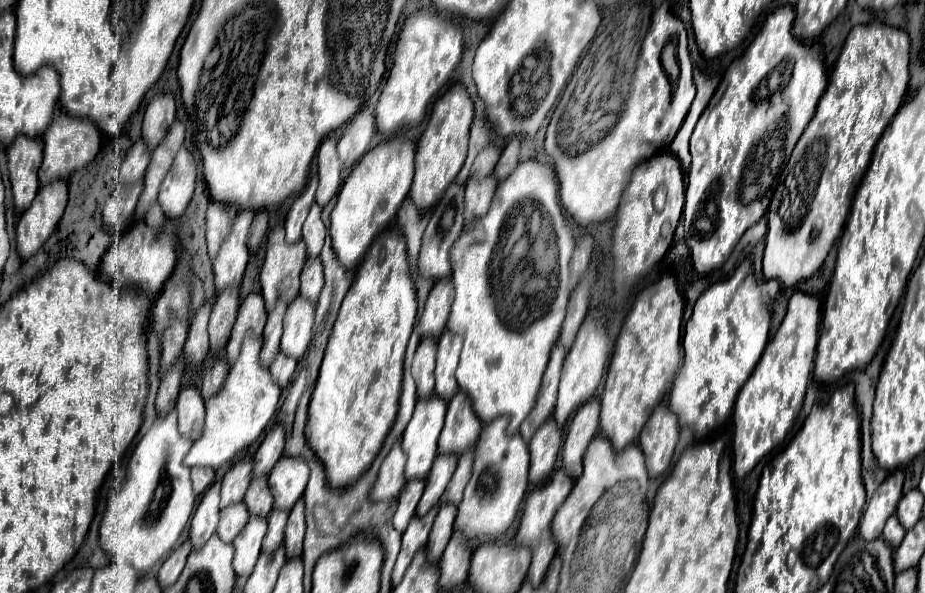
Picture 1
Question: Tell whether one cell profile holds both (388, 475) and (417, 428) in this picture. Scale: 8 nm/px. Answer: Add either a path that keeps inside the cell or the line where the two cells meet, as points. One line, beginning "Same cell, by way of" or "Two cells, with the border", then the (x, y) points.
Two cells, with the border (400, 439), (402, 451), (406, 454), (407, 457), (405, 466), (405, 478), (407, 480)

